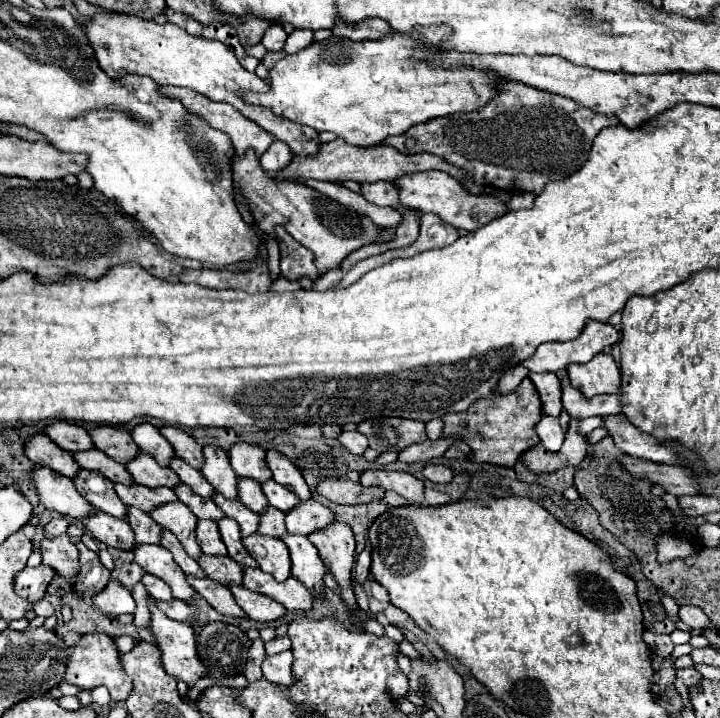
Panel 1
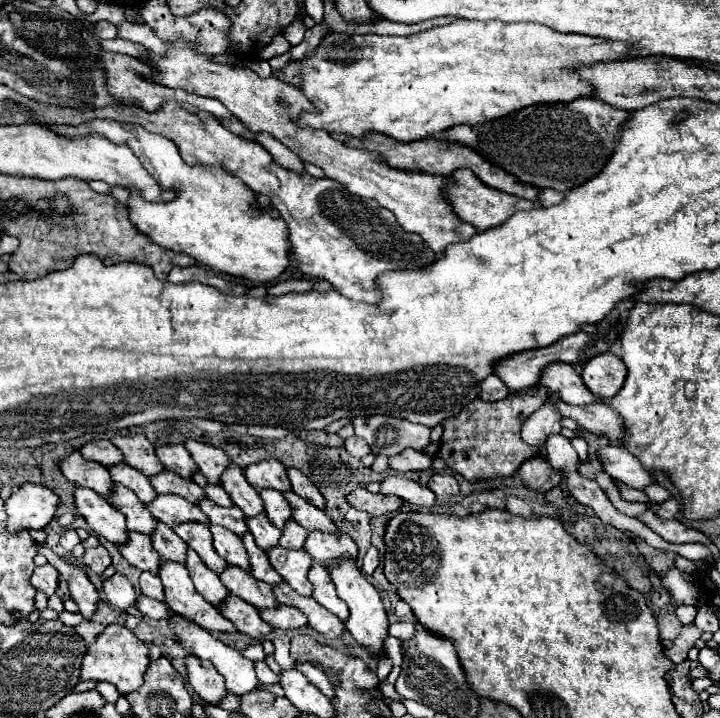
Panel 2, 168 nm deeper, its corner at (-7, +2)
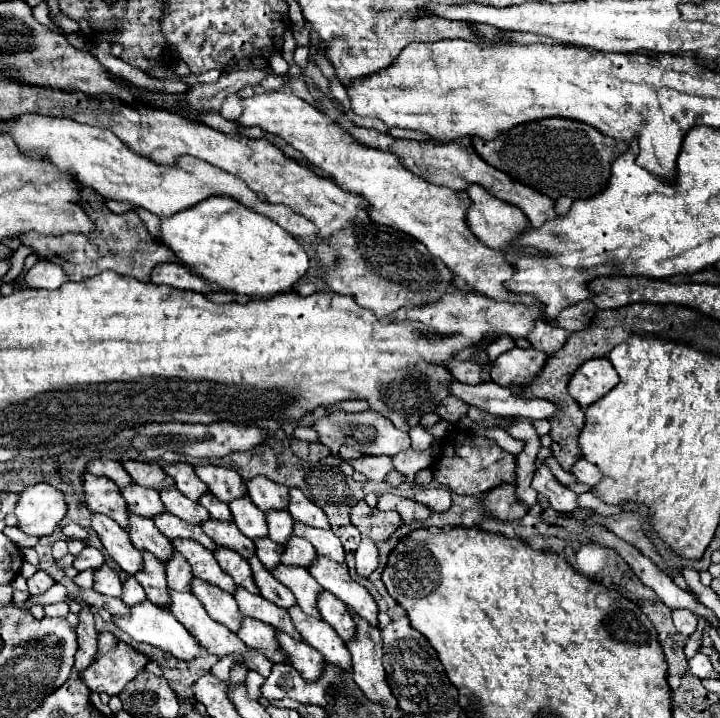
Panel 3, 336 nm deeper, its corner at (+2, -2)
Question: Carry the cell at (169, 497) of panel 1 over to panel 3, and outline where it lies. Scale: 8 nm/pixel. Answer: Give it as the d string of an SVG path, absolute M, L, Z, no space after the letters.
M161 513L153 519L153 523L157 525L159 531L163 531L165 537L169 539L193 539L197 543L201 543L203 547L207 547L209 551L215 551L215 541L209 539L201 527L197 525L189 525L183 519L171 515L171 513Z

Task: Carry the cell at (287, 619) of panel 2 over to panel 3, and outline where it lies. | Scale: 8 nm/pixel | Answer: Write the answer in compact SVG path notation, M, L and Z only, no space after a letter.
M277 631L277 641L281 649L289 655L291 665L299 671L299 675L305 681L313 683L319 679L319 675L323 673L323 661L325 661L323 655L319 655L319 651L309 647L305 641L297 641L281 631Z

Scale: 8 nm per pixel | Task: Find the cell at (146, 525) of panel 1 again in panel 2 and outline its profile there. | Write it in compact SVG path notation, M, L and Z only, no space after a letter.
M156 523L156 531L150 537L154 549L160 553L162 559L184 563L188 545L170 527L164 527L164 523Z

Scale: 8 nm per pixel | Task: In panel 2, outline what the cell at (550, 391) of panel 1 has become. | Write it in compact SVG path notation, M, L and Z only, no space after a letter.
M544 403L522 427L522 439L528 445L544 445L550 433L560 433L562 417L556 403Z

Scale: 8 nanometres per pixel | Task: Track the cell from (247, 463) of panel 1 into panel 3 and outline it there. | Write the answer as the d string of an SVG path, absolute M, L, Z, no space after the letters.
M255 477L247 481L249 497L251 501L261 509L261 511L271 511L271 509L287 509L289 503L289 489L269 481L267 477Z

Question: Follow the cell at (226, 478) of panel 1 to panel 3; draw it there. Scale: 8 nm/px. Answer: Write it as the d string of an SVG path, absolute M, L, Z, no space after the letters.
M243 497L243 499L235 499L229 505L231 513L233 513L233 521L235 525L241 529L241 533L249 539L261 539L267 537L267 523L265 523L265 513L259 511L251 499Z

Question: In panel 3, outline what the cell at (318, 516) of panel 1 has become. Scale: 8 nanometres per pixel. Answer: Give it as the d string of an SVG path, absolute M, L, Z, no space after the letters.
M323 555L315 559L315 563L309 567L309 573L315 577L315 581L325 587L325 591L339 597L343 603L347 603L359 617L367 619L373 627L379 627L377 621L377 603L371 597L371 593L355 583L347 571L347 565L339 565Z

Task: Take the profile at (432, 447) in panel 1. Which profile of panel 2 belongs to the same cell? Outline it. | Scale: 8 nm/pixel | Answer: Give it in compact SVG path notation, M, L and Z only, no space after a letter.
M402 451L400 455L390 457L390 469L404 473L404 471L422 471L422 469L430 469L432 465L432 455L428 455L426 451Z

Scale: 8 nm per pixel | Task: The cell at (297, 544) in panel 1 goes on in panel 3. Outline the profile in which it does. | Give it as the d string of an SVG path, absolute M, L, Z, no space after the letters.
M323 591L319 595L319 613L337 631L337 635L343 641L347 641L347 639L351 639L351 635L355 635L355 623L349 613L349 607L341 599L335 599L335 595L331 595L327 591Z

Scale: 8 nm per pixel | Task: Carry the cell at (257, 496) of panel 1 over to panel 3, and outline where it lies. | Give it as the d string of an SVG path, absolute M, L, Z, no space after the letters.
M269 511L267 525L269 525L269 539L273 539L275 543L285 545L287 539L291 539L293 535L293 519L289 511Z

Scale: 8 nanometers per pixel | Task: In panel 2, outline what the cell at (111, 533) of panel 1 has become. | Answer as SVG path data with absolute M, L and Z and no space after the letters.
M130 531L126 543L118 543L116 547L118 547L118 551L122 553L122 557L130 565L134 565L134 567L138 567L142 571L150 571L150 573L156 573L158 575L160 555L154 551L152 541L150 541L150 535Z

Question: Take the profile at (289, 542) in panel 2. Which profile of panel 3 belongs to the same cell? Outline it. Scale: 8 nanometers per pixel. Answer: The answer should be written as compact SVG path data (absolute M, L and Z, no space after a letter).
M291 537L289 543L285 545L285 553L283 553L283 563L285 565L295 565L295 567L311 567L313 559L317 557L317 551L311 543L307 543L307 539L301 537Z

